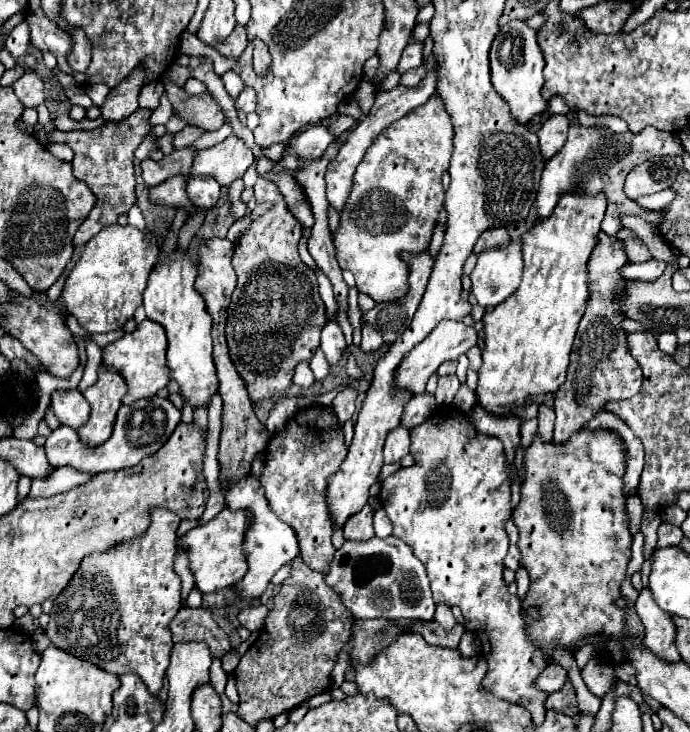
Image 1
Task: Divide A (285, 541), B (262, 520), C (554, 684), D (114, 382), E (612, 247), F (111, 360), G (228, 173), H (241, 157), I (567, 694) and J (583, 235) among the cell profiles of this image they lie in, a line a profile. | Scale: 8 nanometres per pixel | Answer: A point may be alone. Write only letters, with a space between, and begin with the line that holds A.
A B
C
D
E
F
G H
I
J

